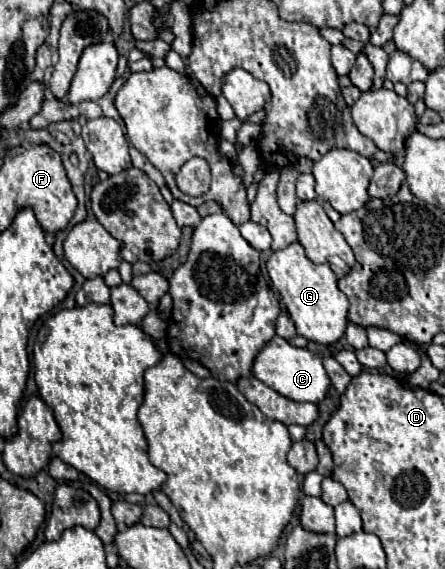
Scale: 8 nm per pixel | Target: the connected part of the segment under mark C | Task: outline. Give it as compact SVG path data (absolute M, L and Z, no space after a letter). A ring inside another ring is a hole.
M274 336L264 348L256 354L252 364L252 376L276 390L278 394L296 400L296 402L320 402L330 386L330 378L322 366L322 358L306 348L294 348L284 338Z

